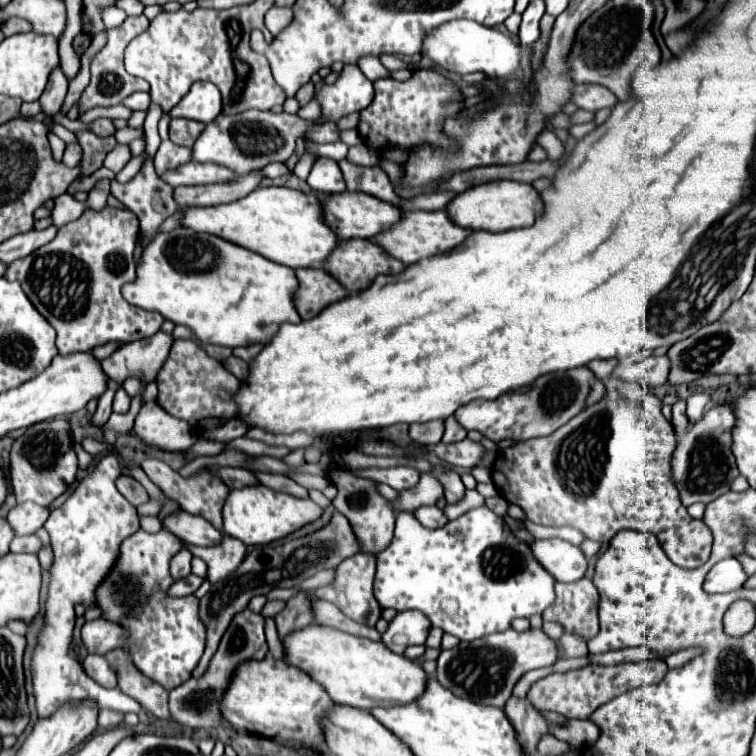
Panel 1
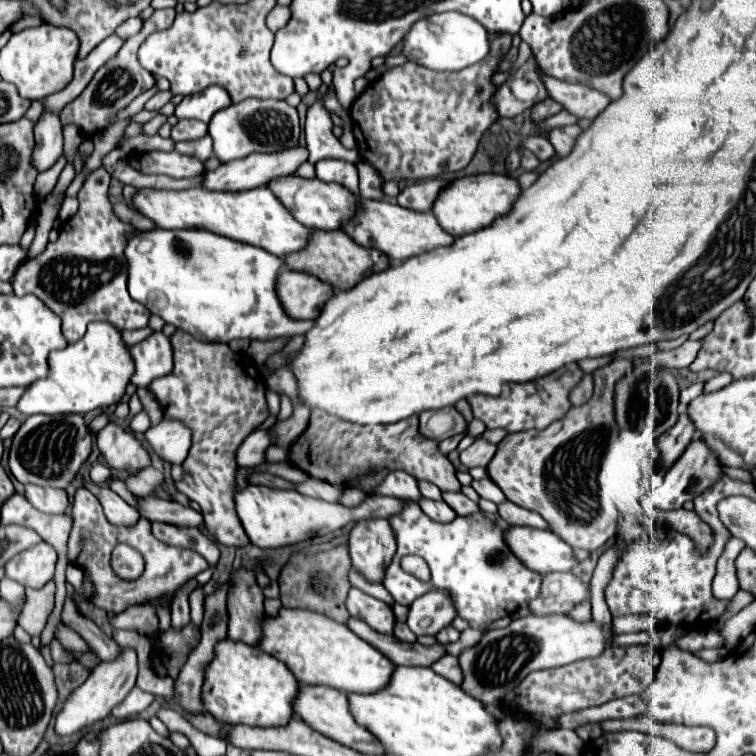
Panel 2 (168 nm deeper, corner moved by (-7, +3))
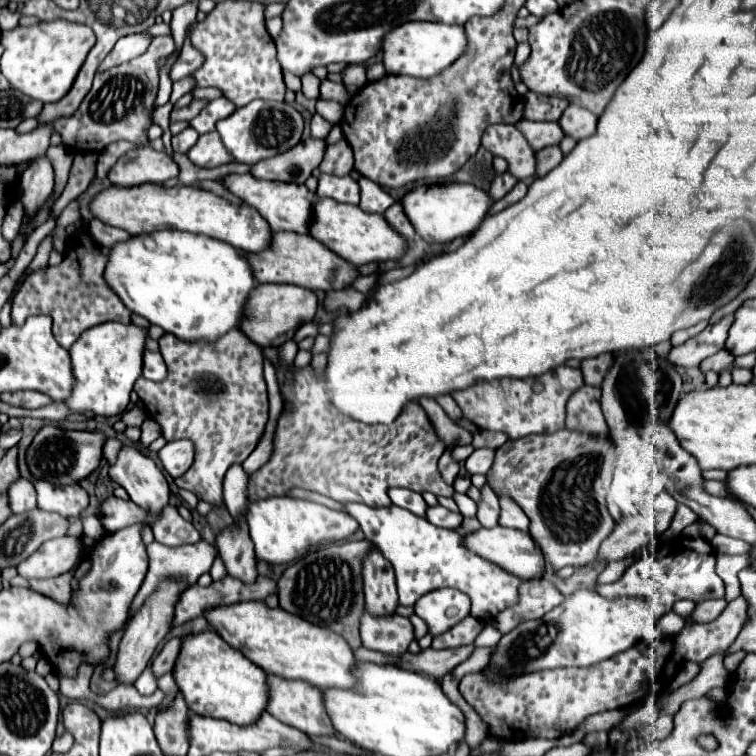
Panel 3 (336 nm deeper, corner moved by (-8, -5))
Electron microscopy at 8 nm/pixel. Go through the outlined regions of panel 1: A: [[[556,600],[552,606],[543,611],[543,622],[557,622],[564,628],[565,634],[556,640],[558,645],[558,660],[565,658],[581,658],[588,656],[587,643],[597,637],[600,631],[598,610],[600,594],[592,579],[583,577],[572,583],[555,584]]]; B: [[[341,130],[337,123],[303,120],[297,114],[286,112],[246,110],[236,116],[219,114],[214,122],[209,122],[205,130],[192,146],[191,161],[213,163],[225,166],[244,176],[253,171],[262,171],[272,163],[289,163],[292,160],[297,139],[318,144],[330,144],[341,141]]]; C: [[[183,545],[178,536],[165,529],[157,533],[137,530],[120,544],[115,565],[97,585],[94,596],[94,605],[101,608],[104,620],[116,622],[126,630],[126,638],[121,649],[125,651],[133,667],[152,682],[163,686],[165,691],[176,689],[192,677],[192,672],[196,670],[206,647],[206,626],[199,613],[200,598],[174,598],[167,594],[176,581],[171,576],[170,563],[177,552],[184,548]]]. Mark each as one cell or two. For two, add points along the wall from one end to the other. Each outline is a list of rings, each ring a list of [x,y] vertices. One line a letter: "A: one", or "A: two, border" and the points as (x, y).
A: two, border (565, 633), (574, 634), (586, 643)
B: one
C: one

